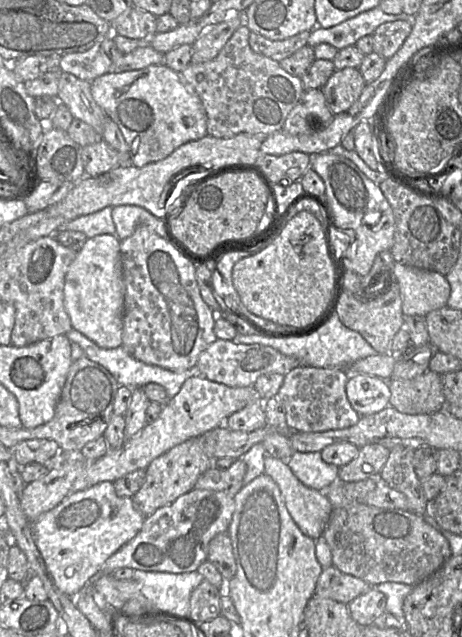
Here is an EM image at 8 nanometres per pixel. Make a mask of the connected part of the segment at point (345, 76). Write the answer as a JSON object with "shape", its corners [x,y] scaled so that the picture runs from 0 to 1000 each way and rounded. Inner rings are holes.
{"shape":[[[775,107],[727,110],[695,138],[721,181],[751,174],[777,154],[794,130]]]}

